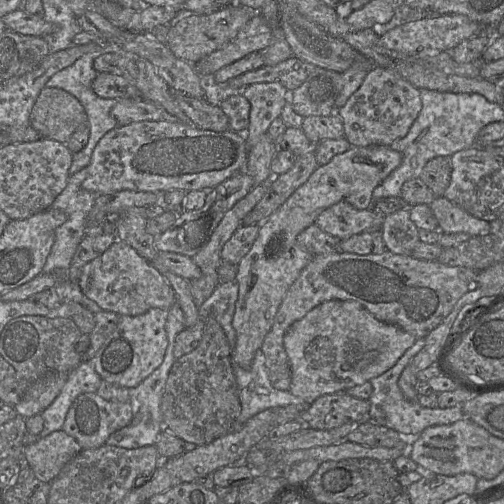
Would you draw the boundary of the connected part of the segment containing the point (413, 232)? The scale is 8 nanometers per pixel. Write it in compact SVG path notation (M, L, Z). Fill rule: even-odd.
M408 208L386 215L380 231L387 250L395 254L412 257L415 246L420 242L419 228L411 220Z

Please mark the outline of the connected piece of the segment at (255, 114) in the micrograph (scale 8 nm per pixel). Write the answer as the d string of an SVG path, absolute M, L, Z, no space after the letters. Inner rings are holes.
M269 82L248 85L241 93L251 106L249 125L245 132L248 152L248 145L267 134L272 121L281 117L287 101L292 104L292 92L278 82Z

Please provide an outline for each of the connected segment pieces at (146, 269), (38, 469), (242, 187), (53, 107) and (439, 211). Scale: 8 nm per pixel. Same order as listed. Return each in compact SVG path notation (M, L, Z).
M116 240L82 270L77 285L83 294L103 310L138 316L151 308L169 310L177 303L176 293L164 276L130 245Z
M54 431L44 437L38 436L24 446L23 463L33 470L39 480L50 483L82 450L79 442L65 431Z
M239 171L218 186L206 190L206 201L202 208L183 210L177 214L174 224L168 230L154 236L156 248L159 252L176 252L194 257L208 243L226 212L244 198L253 186L252 177L245 171Z
M47 85L39 93L30 118L30 124L42 138L62 143L67 143L72 134L87 121L84 106L73 94Z
M436 197L429 205L442 233L467 233L472 237L493 233L493 225L479 219L445 197Z

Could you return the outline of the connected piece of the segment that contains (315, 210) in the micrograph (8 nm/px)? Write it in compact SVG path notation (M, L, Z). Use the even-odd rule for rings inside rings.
M351 146L346 152L334 156L329 163L319 165L308 180L259 225L259 234L252 248L237 264L239 293L232 319L234 342L230 343L234 366L250 368L254 353L260 349L270 331L287 291L314 256L298 244L297 236L315 224L324 209L341 201L360 210L371 209L375 202L374 189L401 162L402 155L389 147Z

